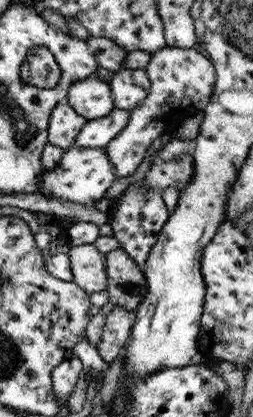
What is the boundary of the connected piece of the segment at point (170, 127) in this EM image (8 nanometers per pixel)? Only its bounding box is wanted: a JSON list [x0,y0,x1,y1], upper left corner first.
[104,46,216,178]

